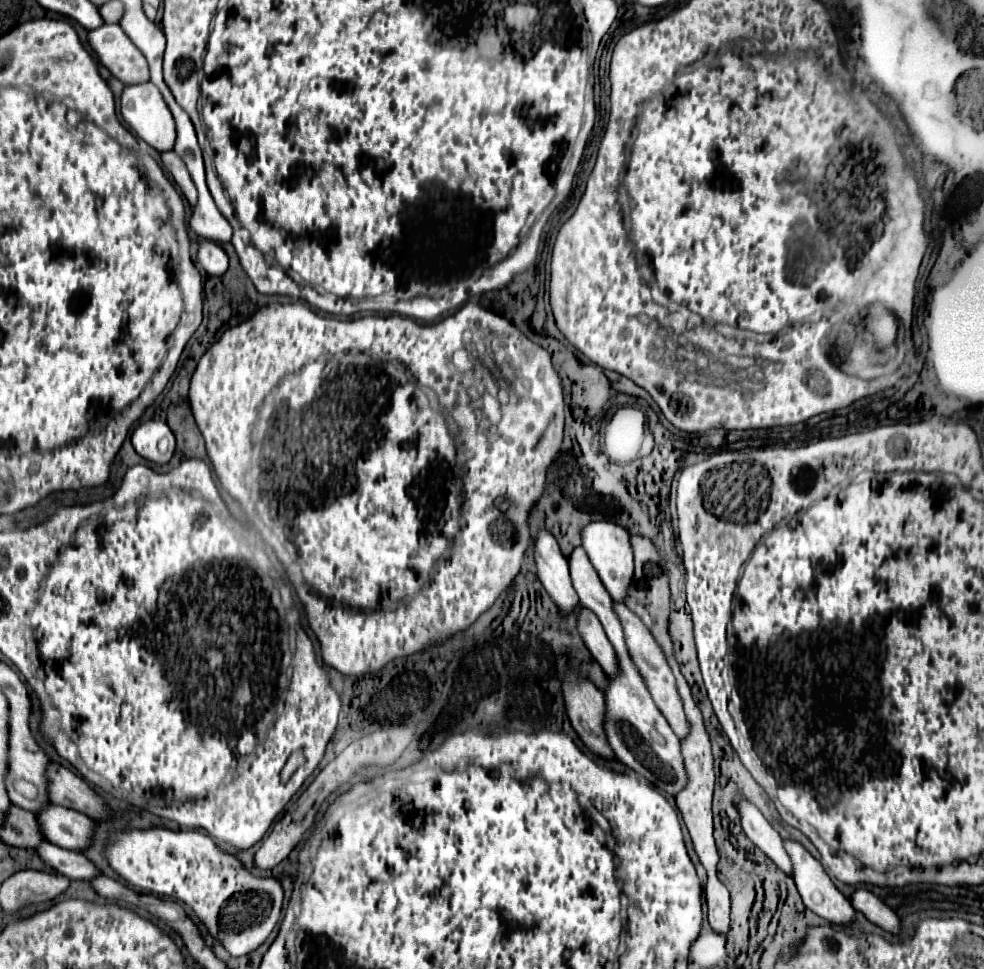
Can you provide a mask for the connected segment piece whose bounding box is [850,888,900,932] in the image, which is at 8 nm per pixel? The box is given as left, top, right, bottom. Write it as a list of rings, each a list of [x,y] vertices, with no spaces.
[[[858,888],[852,898],[850,898],[854,910],[862,912],[870,922],[874,922],[876,926],[888,930],[888,932],[898,932],[898,916],[880,900],[876,898],[870,890],[866,888]]]

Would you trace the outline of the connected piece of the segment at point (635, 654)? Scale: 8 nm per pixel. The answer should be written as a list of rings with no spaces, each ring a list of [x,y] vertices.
[[[614,602],[614,612],[618,614],[620,622],[622,622],[622,630],[624,630],[624,640],[626,640],[626,646],[628,646],[628,654],[634,662],[634,666],[638,668],[644,684],[648,686],[650,694],[652,694],[652,700],[656,702],[658,710],[666,716],[668,724],[672,726],[674,734],[678,738],[684,738],[688,734],[688,720],[684,716],[684,710],[682,710],[682,702],[680,702],[680,696],[676,692],[676,684],[674,684],[674,676],[672,676],[672,670],[670,666],[666,664],[666,658],[660,650],[660,646],[656,644],[654,636],[648,632],[648,628],[642,624],[640,618],[634,616],[634,612],[630,612],[622,602]]]

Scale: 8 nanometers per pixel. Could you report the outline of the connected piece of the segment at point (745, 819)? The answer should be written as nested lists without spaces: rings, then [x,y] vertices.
[[[740,796],[740,800],[736,802],[736,808],[742,816],[742,828],[744,834],[786,874],[792,874],[792,864],[790,858],[786,856],[784,848],[782,848],[782,838],[776,832],[776,828],[770,826],[770,822],[764,818],[764,814],[750,802],[744,800],[744,796]]]

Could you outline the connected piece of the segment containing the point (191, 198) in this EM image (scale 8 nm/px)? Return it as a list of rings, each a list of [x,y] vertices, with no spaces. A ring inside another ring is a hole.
[[[172,150],[162,152],[160,158],[162,158],[162,166],[164,166],[166,172],[172,176],[174,184],[180,188],[180,192],[182,192],[184,198],[190,202],[190,206],[194,206],[194,204],[196,204],[196,188],[194,188],[194,182],[190,180],[190,174],[188,174],[184,162],[182,162]]]

